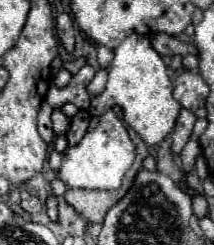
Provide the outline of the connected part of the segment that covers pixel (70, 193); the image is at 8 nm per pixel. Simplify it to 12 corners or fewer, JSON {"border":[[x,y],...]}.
{"border":[[128,130],[140,156],[118,190],[66,190],[88,222],[104,222],[106,212],[132,188],[149,147]]}

